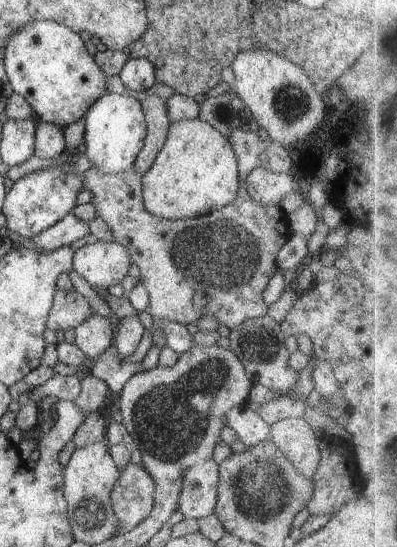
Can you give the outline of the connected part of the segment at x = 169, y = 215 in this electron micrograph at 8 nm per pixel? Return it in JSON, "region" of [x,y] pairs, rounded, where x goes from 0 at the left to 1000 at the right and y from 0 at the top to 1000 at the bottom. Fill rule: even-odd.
{"region":[[[501,216],[481,219],[461,218],[426,229],[423,247],[416,254],[411,271],[401,276],[380,307],[358,322],[358,367],[370,388],[406,397],[408,400],[426,400],[428,404],[443,404],[446,400],[481,400],[486,397],[526,391],[531,386],[582,373],[597,358],[602,338],[597,287],[589,280],[589,271],[579,265],[574,254],[569,254],[549,238],[542,238],[542,234],[537,234],[524,223],[509,221]]]}

